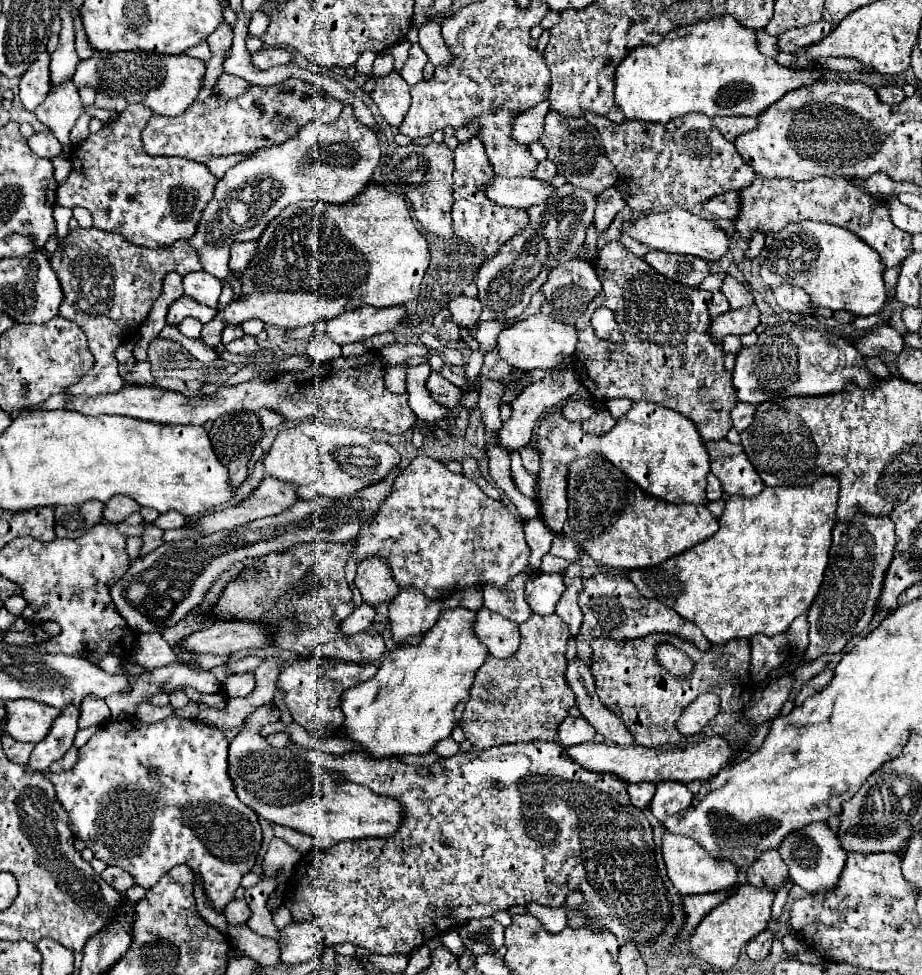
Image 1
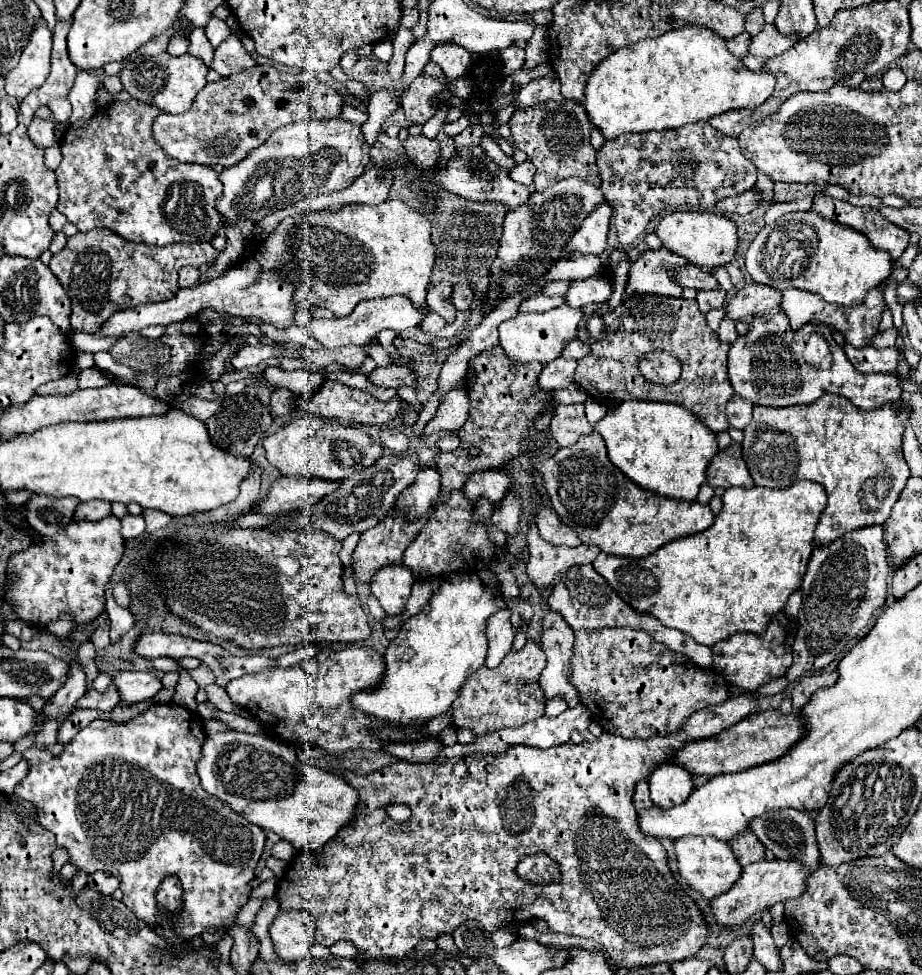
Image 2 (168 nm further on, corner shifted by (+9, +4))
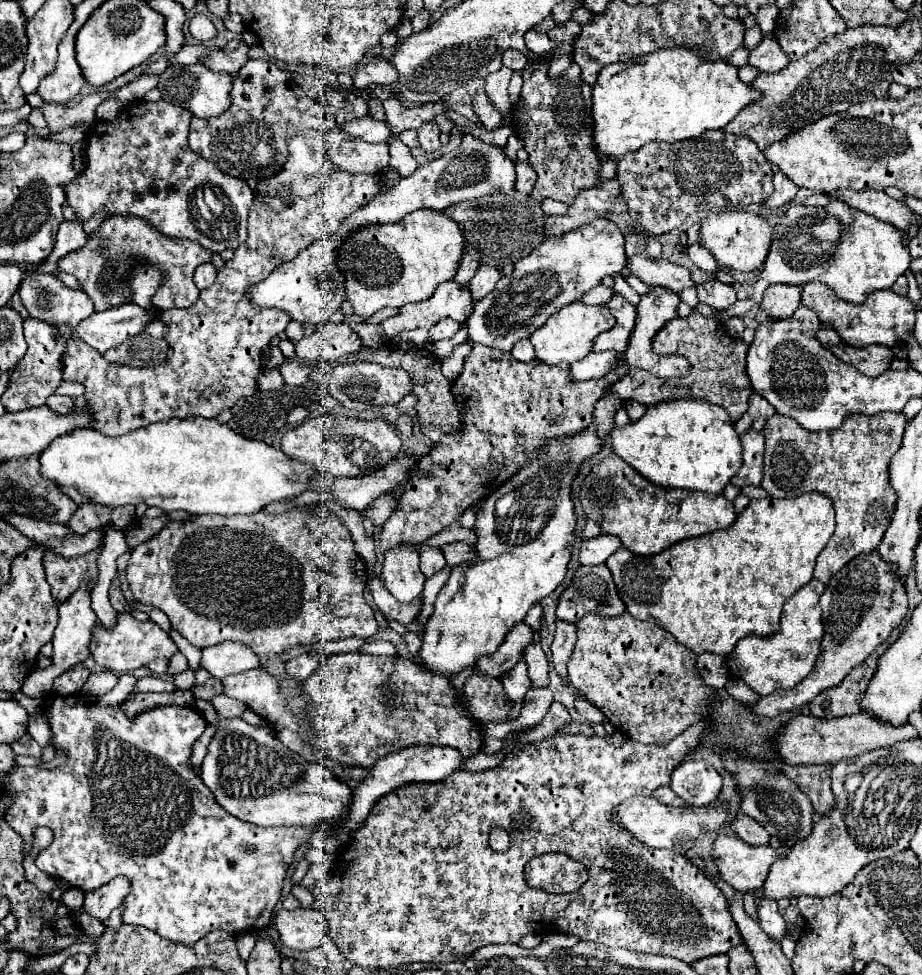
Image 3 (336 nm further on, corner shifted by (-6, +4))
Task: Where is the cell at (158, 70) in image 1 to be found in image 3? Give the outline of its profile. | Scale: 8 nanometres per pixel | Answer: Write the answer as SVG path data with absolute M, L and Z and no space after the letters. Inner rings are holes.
M204 64L170 66L170 68L166 68L166 72L160 74L160 80L158 80L158 90L162 92L162 100L188 108L198 118L210 118L210 116L222 114L230 104L230 100L228 100L230 88L232 88L230 74L212 72Z

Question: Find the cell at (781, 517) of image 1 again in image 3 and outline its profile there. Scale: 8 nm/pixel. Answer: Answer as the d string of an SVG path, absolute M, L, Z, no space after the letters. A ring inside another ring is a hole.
M810 492L798 498L766 496L762 500L750 500L750 504L738 514L736 522L724 530L700 538L688 538L654 556L636 556L634 552L620 548L606 560L606 566L610 568L620 598L632 616L660 624L696 654L714 652L726 656L738 640L750 634L772 636L780 628L784 602L814 578L816 558L828 544L832 532L834 506L826 494Z

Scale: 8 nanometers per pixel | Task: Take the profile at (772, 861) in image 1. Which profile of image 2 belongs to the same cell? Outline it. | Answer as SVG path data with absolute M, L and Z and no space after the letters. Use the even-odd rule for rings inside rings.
M751 830L729 840L729 846L741 866L747 866L765 858L765 846L757 840L757 836Z

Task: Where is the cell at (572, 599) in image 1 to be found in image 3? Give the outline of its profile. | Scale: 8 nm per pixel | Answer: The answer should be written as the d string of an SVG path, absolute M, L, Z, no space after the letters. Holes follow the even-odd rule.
M556 620L556 632L554 632L554 642L552 642L552 662L554 662L554 670L558 672L558 676L562 678L564 684L568 684L566 678L566 664L572 658L574 652L574 644L576 644L576 626L570 622L560 622Z

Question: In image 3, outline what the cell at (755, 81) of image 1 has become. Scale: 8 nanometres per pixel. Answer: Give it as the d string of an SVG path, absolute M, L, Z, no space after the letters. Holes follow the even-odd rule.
M676 46L676 48L664 48L664 50L656 50L656 52L650 52L650 54L642 54L634 60L628 60L628 62L614 62L614 64L608 64L600 70L598 74L598 80L592 88L592 116L594 116L594 144L596 144L596 150L600 152L602 160L604 158L614 158L614 160L620 160L626 152L634 152L638 150L642 144L650 142L650 140L664 140L664 142L676 142L676 140L686 140L686 138L698 138L702 132L706 130L718 130L718 128L724 128L728 122L734 120L734 116L744 110L748 104L760 100L764 94L760 90L754 90L752 86L744 84L740 78L738 78L738 66L732 66L728 60L704 60L704 56L700 56L702 52L696 48L688 48L688 46Z

